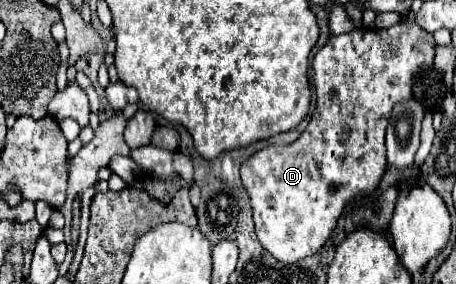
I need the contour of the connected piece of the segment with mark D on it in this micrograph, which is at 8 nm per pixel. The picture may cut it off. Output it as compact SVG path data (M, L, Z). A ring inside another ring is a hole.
M397 22L383 30L353 30L333 36L315 54L311 64L311 86L317 96L315 110L323 110L323 114L315 112L311 116L307 130L297 142L281 148L267 146L241 164L241 180L251 200L255 232L261 246L271 256L285 264L297 264L307 256L319 254L329 242L331 232L337 228L339 216L345 208L357 196L367 196L379 186L387 170L385 130L389 126L393 106L411 98L415 76L433 66L433 56L433 34L407 22Z

